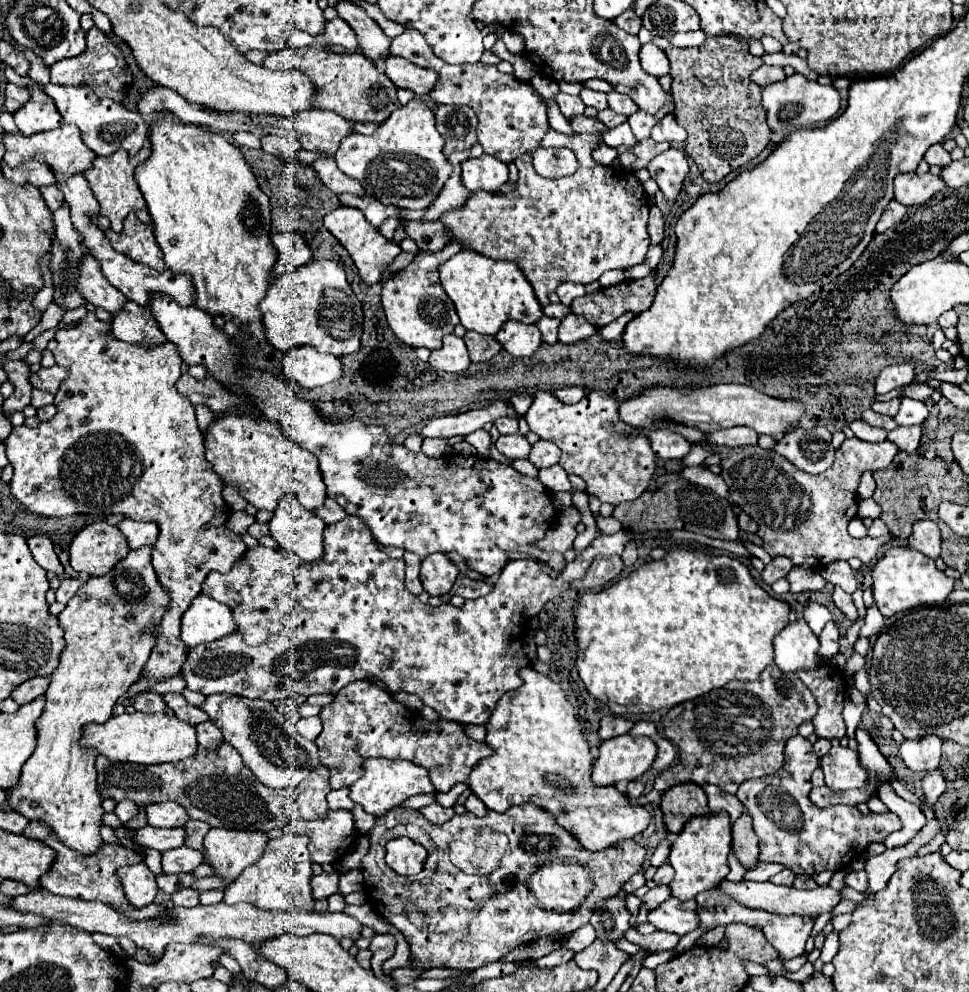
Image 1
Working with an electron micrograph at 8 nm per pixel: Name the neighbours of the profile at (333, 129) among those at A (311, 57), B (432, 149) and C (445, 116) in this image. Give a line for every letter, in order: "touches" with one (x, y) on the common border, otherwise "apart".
A: touches (336, 113)
B: touches (341, 141)
C: apart

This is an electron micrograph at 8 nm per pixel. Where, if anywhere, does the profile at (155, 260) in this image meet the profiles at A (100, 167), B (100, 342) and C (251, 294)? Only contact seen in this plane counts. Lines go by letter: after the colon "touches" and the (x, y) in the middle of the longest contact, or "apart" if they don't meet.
A: touches (124, 221)
B: apart
C: touches (158, 245)

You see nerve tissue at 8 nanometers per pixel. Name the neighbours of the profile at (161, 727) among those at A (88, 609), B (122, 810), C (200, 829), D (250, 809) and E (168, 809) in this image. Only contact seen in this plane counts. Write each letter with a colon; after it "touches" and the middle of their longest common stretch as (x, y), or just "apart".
A: touches (81, 733)
B: apart
C: apart
D: touches (147, 764)
E: apart

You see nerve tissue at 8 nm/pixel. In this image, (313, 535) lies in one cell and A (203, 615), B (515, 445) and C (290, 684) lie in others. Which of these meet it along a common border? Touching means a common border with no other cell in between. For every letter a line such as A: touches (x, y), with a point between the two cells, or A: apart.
A: apart
B: apart
C: touches (303, 560)

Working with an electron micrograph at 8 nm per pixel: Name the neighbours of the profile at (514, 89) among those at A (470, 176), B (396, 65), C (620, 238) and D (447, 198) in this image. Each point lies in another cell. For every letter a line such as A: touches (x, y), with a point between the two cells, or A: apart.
A: touches (496, 158)
B: touches (419, 66)
C: touches (543, 137)
D: touches (482, 147)

